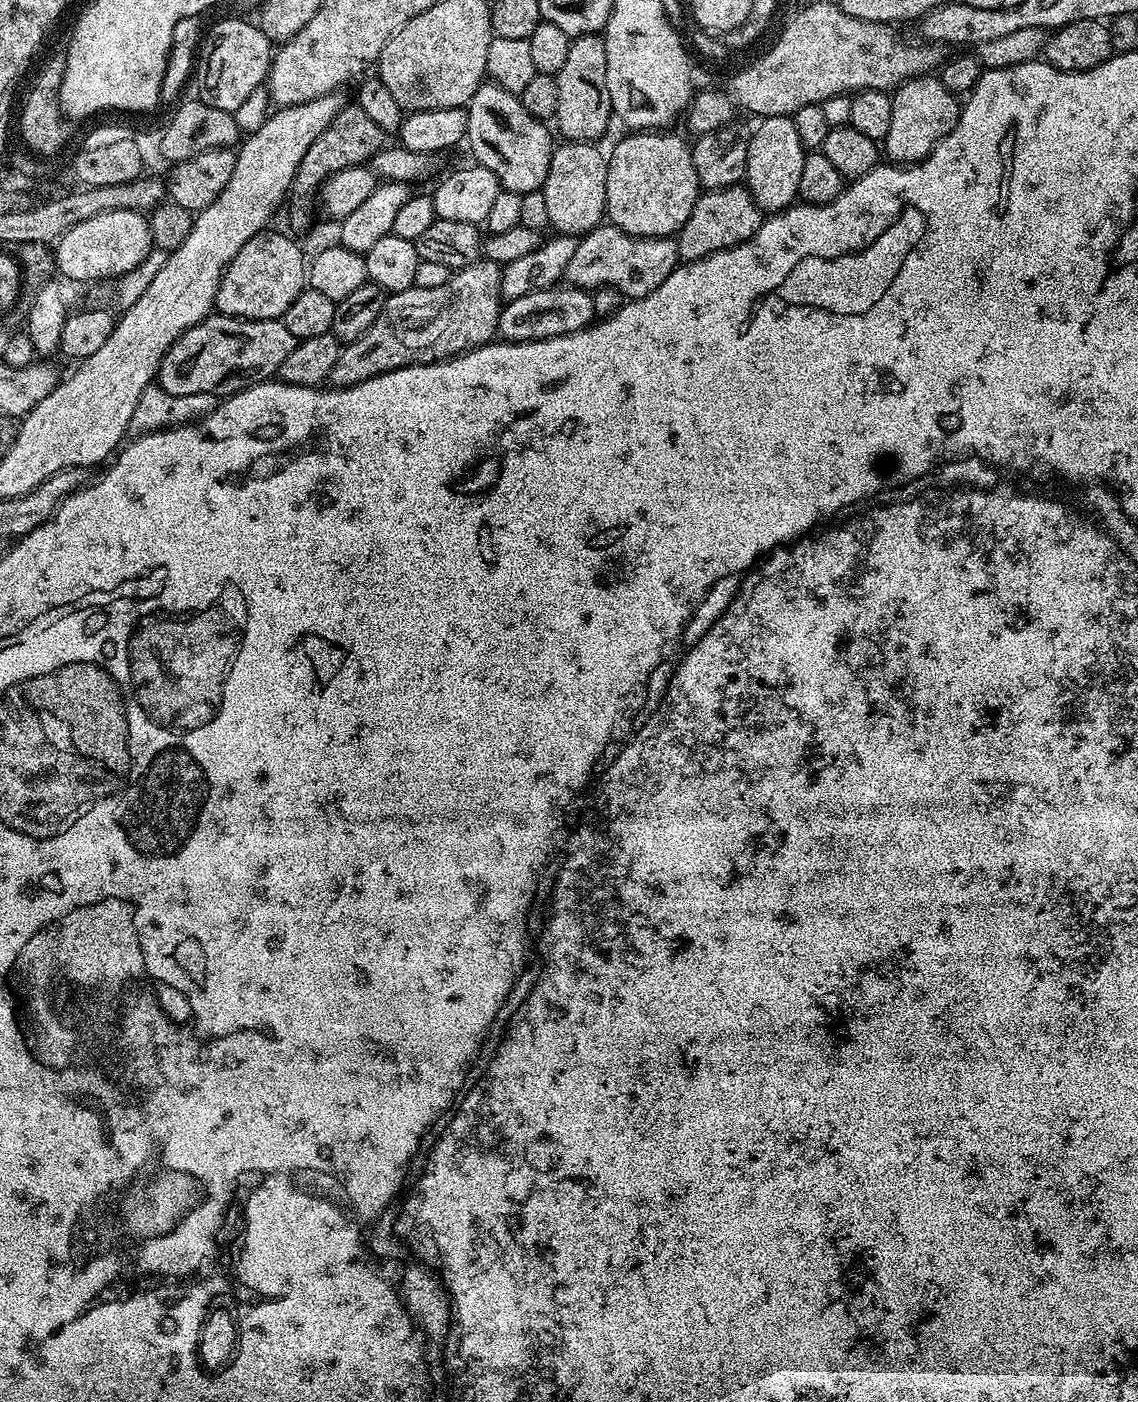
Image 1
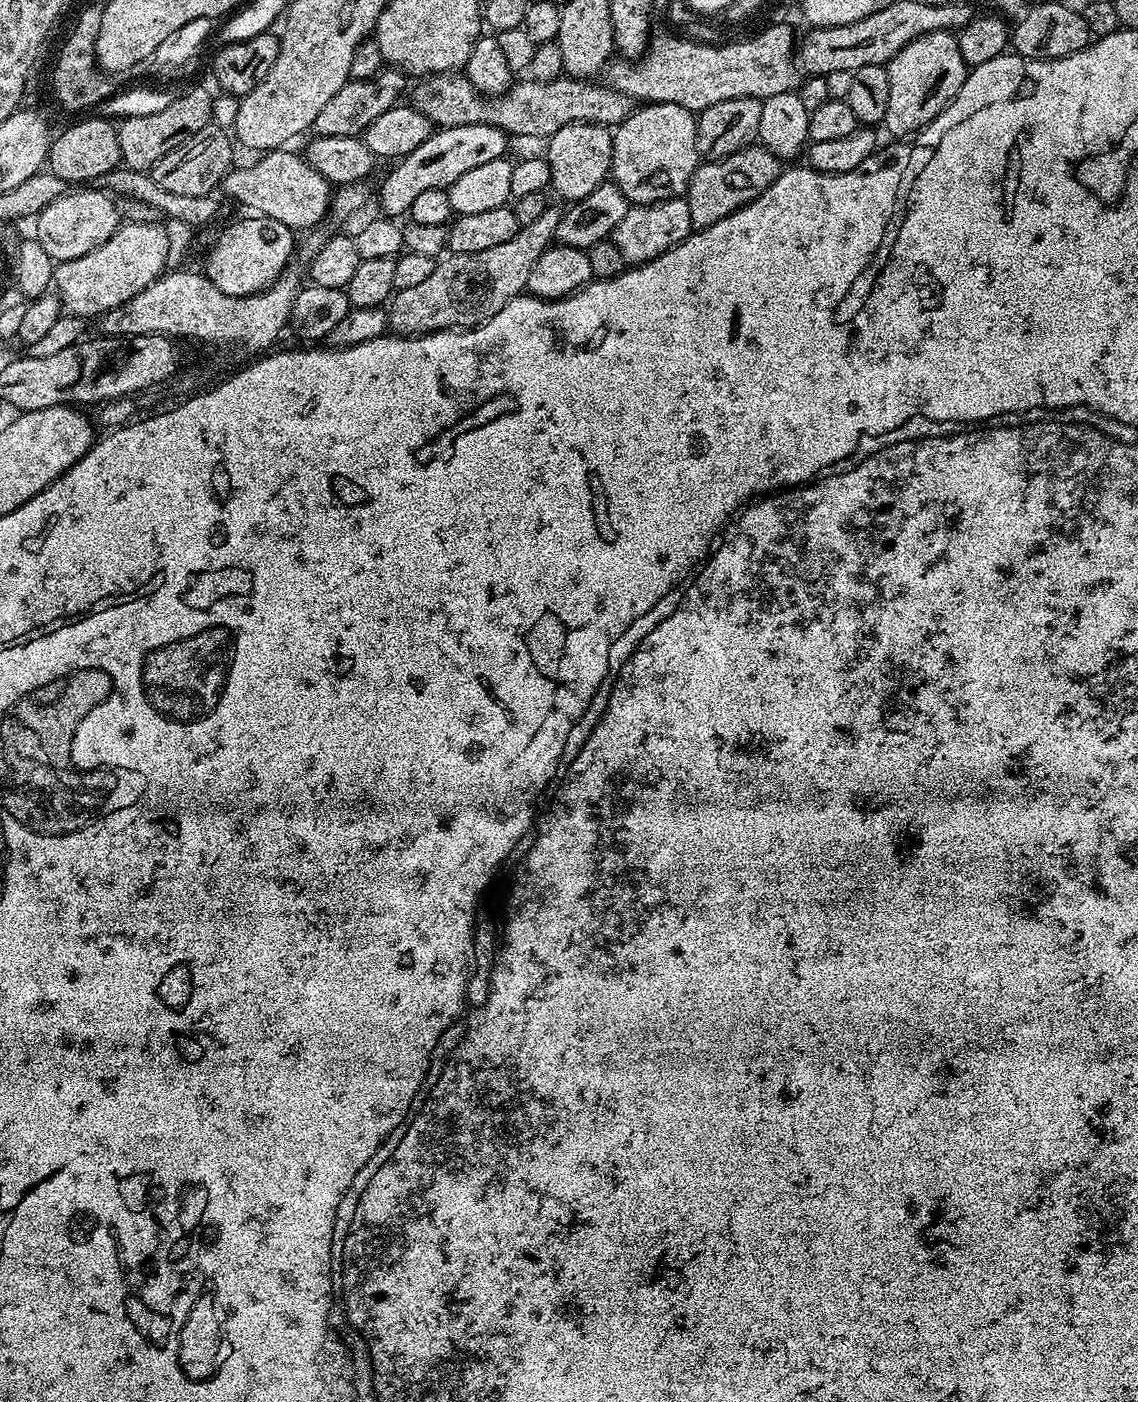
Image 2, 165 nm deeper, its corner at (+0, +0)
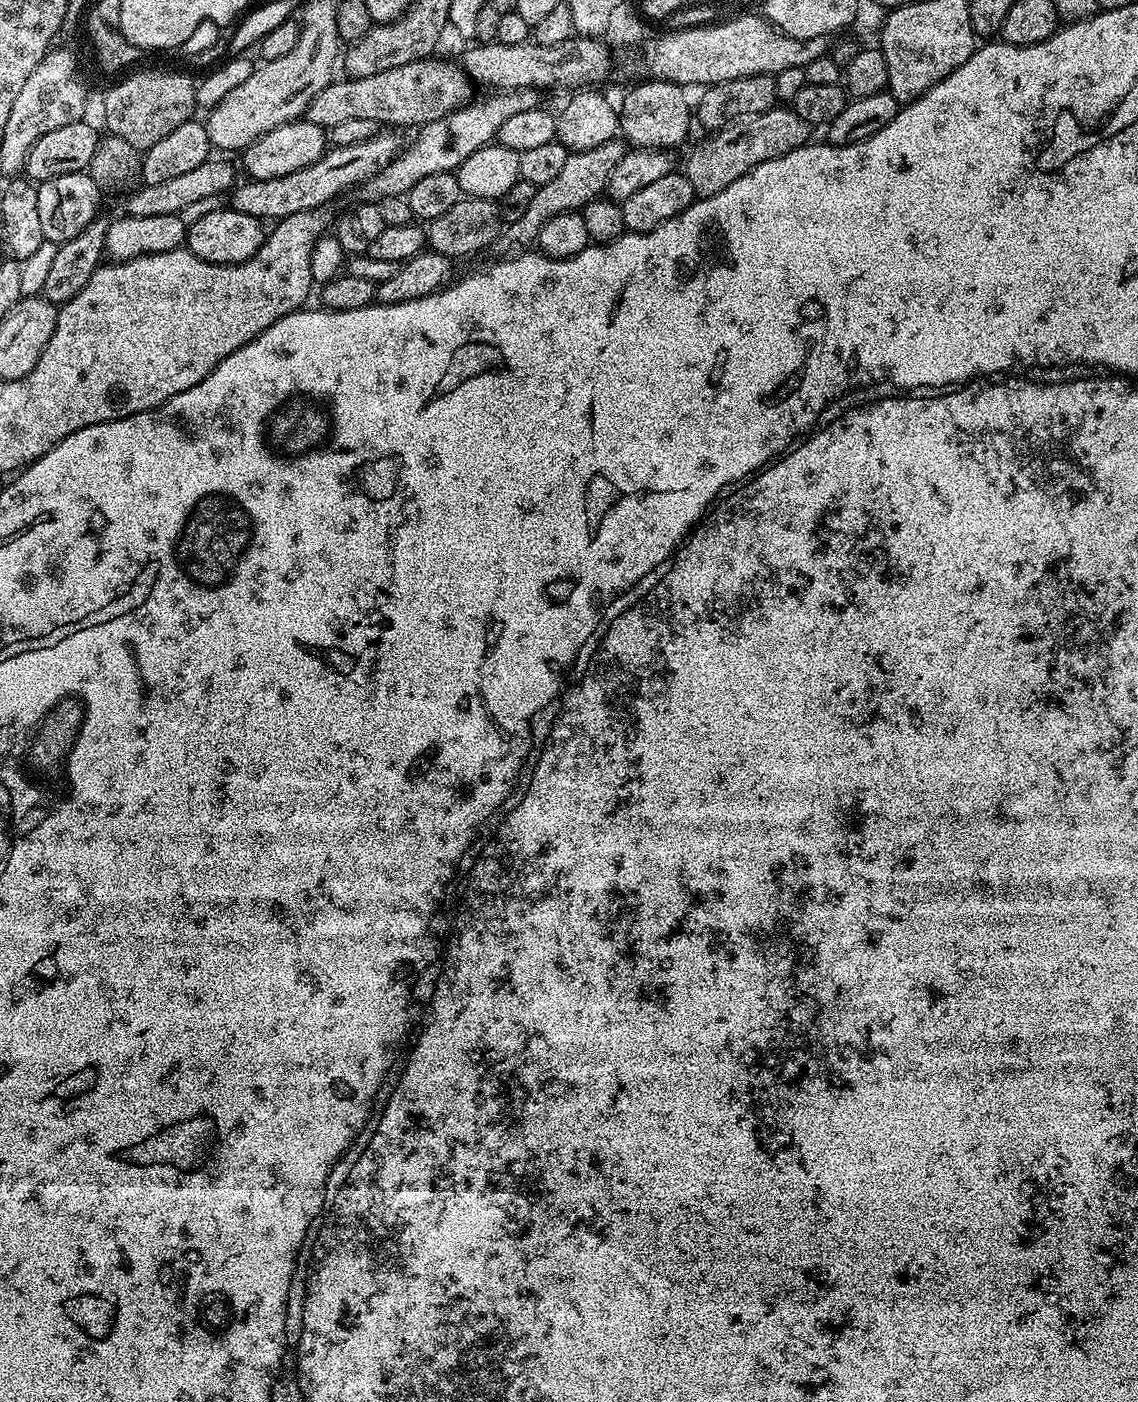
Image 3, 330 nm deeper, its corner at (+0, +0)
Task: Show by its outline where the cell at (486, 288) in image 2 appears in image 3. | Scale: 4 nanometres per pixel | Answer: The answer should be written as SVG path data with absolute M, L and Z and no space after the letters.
M617 138L606 141L602 146L594 146L590 150L569 154L563 170L550 182L537 187L534 199L530 201L530 210L526 210L526 214L522 214L518 222L509 224L503 229L498 241L498 248L504 251L501 253L508 254L513 250L535 245L538 234L547 220L563 212L582 210L591 200L597 199L607 189L610 174L614 174L614 166L622 162L625 151L625 141Z

